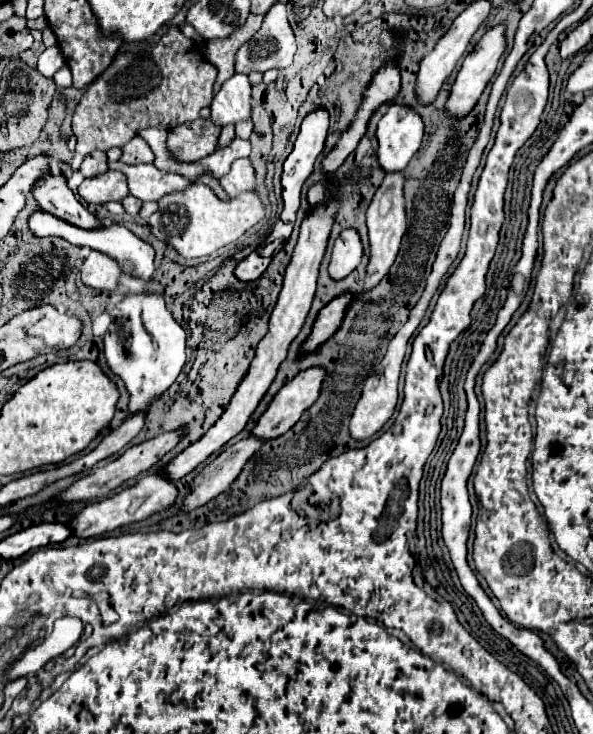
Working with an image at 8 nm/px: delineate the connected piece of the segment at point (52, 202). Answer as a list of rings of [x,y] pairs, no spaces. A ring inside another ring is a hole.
[[[46,175],[44,179],[40,179],[36,183],[36,189],[32,191],[32,195],[44,211],[48,211],[80,229],[100,229],[102,227],[98,217],[92,215],[74,197],[74,193],[68,189],[66,179],[62,175]]]

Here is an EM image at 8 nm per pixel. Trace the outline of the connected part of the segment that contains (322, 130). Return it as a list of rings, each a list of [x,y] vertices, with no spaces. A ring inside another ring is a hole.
[[[316,109],[312,113],[306,115],[302,127],[300,127],[300,133],[298,133],[298,139],[294,143],[294,149],[292,153],[286,157],[284,165],[282,165],[282,179],[280,179],[280,185],[282,185],[282,201],[284,201],[284,209],[282,209],[282,215],[280,215],[280,221],[274,225],[272,233],[268,235],[268,243],[274,243],[274,241],[286,241],[292,233],[292,227],[294,227],[294,217],[296,217],[296,211],[300,207],[300,191],[302,191],[302,185],[304,181],[308,179],[308,175],[312,173],[312,167],[314,167],[314,161],[316,157],[322,153],[324,149],[324,141],[326,141],[326,133],[328,133],[328,111],[326,109]]]

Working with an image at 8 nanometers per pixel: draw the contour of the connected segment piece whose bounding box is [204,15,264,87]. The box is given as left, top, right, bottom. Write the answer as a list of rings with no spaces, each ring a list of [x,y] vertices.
[[[250,15],[246,19],[246,25],[242,29],[236,29],[230,37],[222,41],[206,41],[204,43],[204,57],[218,69],[216,77],[216,87],[220,87],[228,77],[232,77],[234,71],[234,61],[236,61],[236,51],[260,29],[262,25],[262,15]]]

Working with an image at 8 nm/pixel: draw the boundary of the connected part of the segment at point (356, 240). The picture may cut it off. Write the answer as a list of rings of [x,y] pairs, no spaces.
[[[354,229],[342,231],[332,247],[332,257],[330,257],[330,265],[328,265],[330,277],[334,281],[348,277],[356,269],[360,259],[362,259],[360,235]]]

